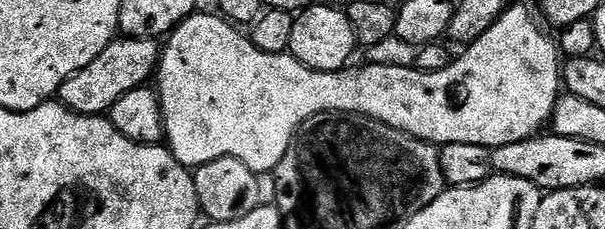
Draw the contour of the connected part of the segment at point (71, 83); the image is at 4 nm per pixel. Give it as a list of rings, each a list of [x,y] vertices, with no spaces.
[[[118,38],[112,40],[95,58],[95,62],[87,62],[83,70],[69,76],[63,82],[59,93],[60,103],[66,104],[72,112],[84,116],[105,116],[112,113],[113,104],[123,94],[148,85],[154,79],[157,62],[161,59],[162,45],[157,40],[143,38]]]

